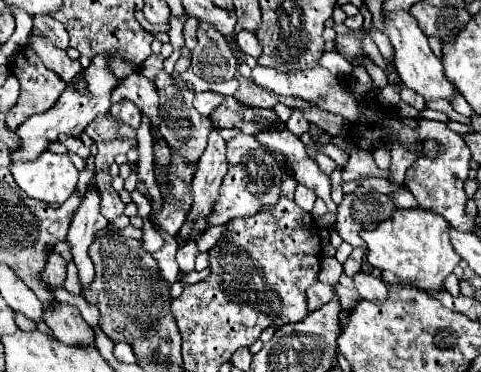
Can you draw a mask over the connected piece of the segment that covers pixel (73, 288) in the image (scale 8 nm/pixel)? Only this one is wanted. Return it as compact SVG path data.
M73 262L67 264L67 278L65 278L65 286L63 286L69 294L79 296L81 294L81 286L77 282L77 268Z

